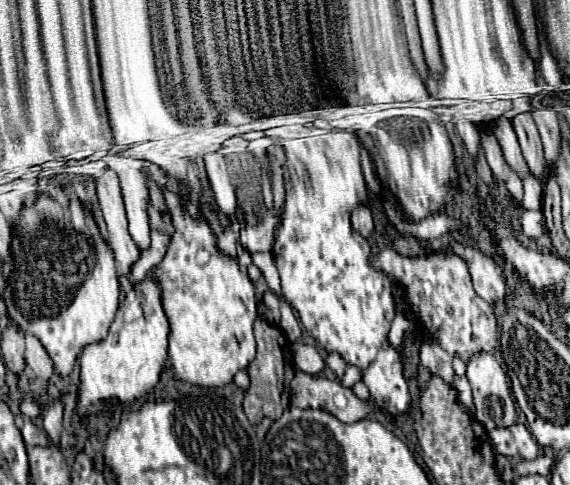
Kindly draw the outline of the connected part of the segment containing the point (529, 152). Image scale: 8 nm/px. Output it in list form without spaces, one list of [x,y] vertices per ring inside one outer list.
[[[521,112],[521,114],[513,116],[513,126],[515,126],[515,132],[517,132],[517,138],[519,138],[523,156],[527,160],[531,172],[535,176],[545,174],[547,164],[543,160],[543,146],[541,146],[539,132],[537,132],[537,126],[533,122],[531,112]]]

